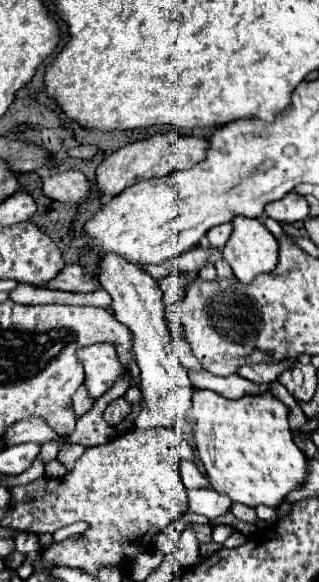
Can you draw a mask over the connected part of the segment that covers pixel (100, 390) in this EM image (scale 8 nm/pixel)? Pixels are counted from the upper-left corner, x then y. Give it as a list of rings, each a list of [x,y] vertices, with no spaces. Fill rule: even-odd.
[[[107,343],[91,345],[91,347],[83,349],[83,353],[79,351],[79,359],[85,367],[87,389],[95,397],[101,397],[107,389],[113,387],[113,383],[117,383],[123,377],[129,377],[131,387],[139,387],[139,381],[135,377],[131,377],[129,369],[119,361],[115,347],[111,347]]]

